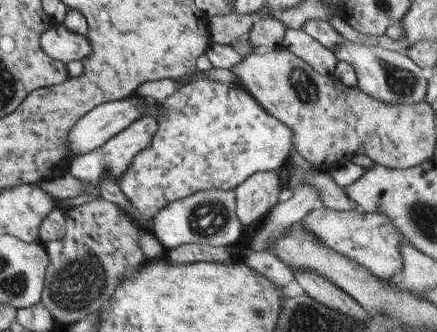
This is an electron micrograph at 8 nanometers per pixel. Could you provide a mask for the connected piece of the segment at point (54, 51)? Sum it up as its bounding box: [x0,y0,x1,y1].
[39,23,91,64]

